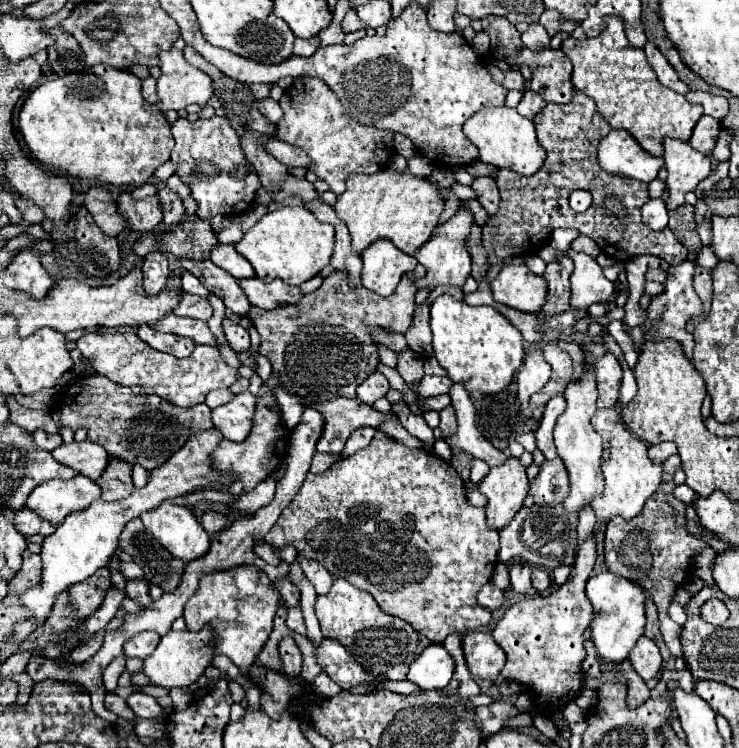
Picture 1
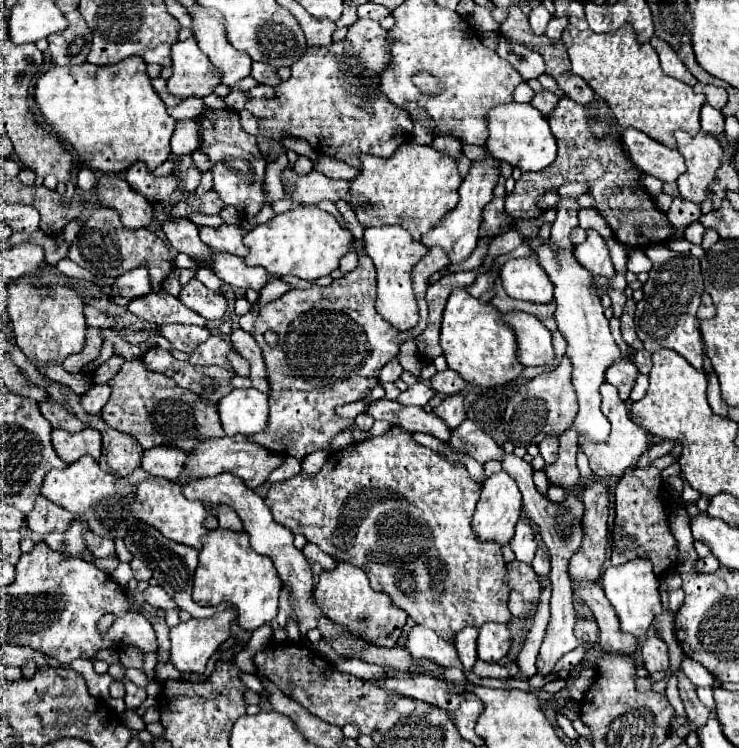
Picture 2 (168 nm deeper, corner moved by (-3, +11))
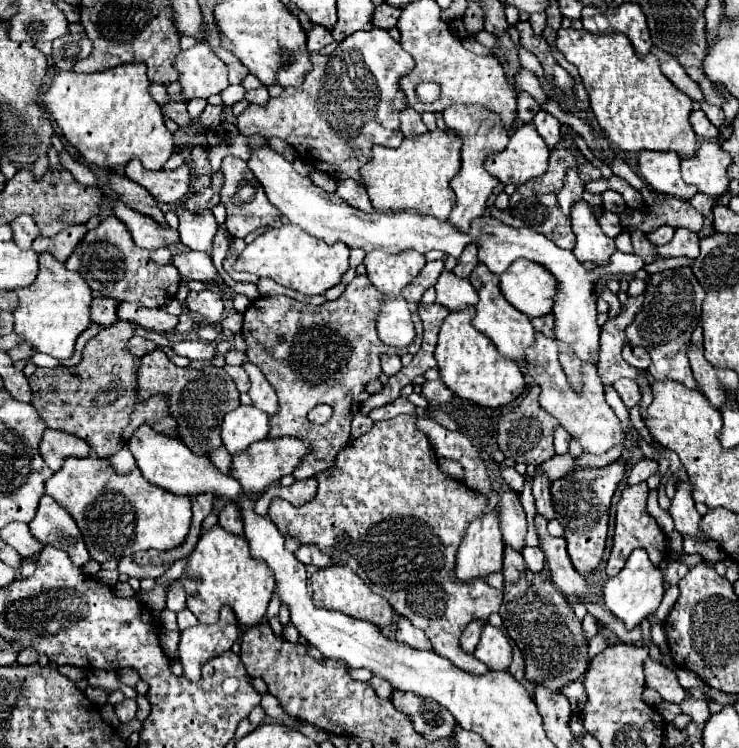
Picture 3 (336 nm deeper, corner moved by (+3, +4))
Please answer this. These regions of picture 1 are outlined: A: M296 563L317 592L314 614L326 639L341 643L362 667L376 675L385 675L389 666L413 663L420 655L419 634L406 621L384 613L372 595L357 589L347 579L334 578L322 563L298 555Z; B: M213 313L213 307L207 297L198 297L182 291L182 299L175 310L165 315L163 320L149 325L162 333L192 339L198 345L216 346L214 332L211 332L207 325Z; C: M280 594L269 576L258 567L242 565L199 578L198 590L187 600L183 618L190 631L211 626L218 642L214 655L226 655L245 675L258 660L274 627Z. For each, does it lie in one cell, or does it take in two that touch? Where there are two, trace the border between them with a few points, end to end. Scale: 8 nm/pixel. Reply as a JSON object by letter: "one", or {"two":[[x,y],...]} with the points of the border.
{"A":{"two":[[334,578],[327,592],[317,596]]},"B":{"two":[[172,312],[181,316],[199,318],[206,322]]},"C":"one"}

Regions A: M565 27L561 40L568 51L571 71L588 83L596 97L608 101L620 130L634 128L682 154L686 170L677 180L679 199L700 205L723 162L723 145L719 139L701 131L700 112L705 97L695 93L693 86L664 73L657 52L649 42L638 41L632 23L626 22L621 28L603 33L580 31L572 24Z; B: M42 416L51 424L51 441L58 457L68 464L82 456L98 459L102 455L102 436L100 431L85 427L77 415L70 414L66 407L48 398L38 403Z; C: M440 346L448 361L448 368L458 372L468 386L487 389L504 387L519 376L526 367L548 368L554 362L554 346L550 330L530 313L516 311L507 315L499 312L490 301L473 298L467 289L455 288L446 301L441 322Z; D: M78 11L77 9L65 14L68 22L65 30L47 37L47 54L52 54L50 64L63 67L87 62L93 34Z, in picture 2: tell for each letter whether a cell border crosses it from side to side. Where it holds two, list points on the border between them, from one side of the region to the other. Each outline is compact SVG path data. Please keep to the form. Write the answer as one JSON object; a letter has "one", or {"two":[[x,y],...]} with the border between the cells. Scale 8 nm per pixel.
{"A":{"two":[[700,131],[691,134],[678,128],[672,134],[676,142],[676,148]]},"B":{"two":[[84,428],[75,432],[69,432],[60,428],[53,429]]},"C":{"two":[[503,313],[502,318],[515,334],[517,359],[523,368]]},"D":"one"}

